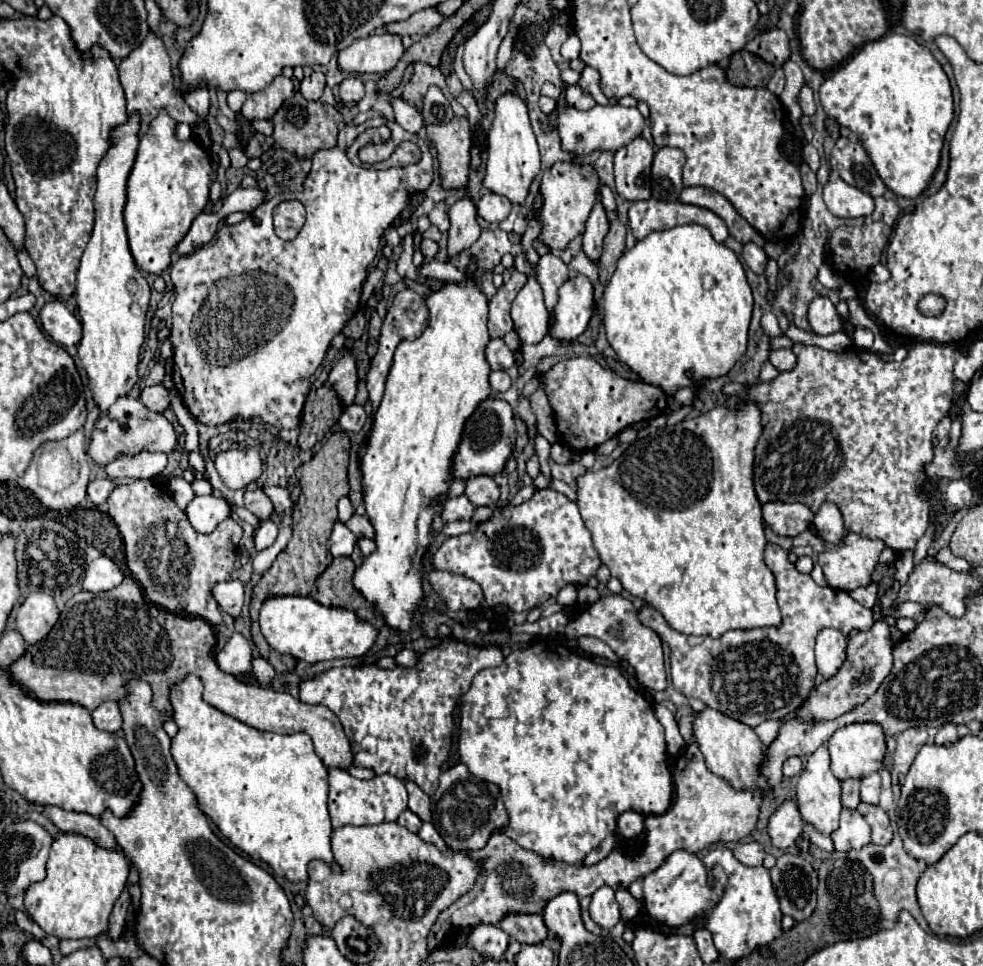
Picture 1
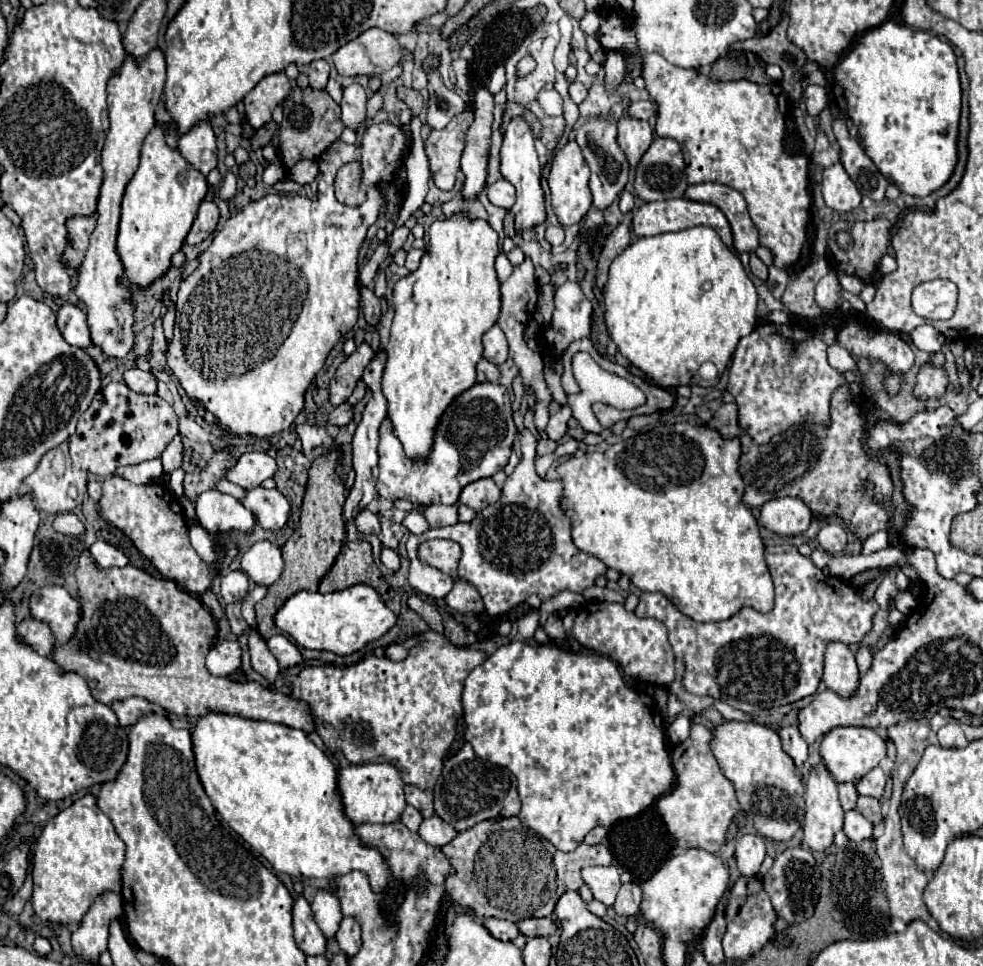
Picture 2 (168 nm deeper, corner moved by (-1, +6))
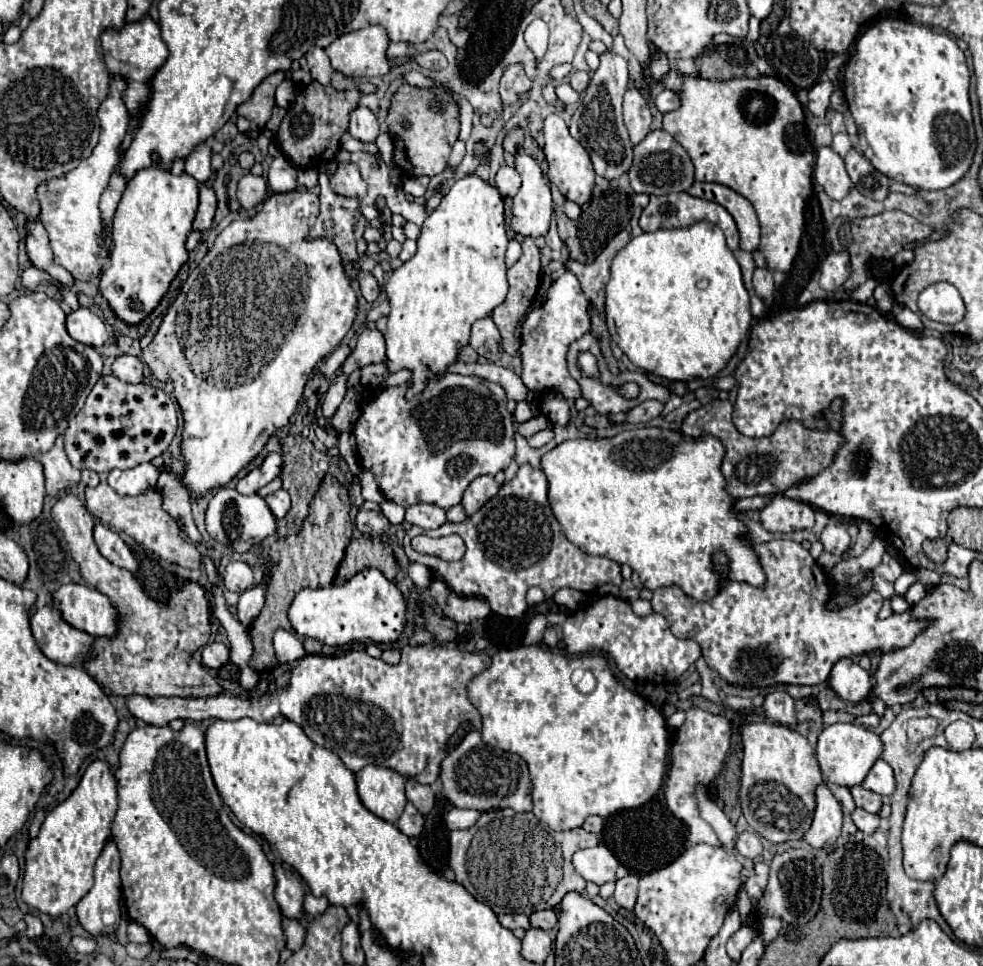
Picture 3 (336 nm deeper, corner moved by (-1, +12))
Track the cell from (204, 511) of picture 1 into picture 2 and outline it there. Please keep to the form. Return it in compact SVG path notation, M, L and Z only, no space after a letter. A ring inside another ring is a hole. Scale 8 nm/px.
M205 491L197 499L197 519L209 533L251 533L257 517L235 497L221 491Z

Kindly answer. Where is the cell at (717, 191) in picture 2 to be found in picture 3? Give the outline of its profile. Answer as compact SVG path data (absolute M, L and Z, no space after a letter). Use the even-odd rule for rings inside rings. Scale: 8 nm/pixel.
M693 183L687 193L699 199L715 201L731 213L741 235L741 249L755 251L759 247L759 221L753 205L743 195L719 183Z

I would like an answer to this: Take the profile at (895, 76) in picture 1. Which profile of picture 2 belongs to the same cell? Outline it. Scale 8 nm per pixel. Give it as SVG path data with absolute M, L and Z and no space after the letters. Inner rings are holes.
M885 21L867 31L853 51L837 65L837 85L843 89L847 101L847 115L859 129L863 149L901 193L913 197L927 197L943 187L957 165L957 139L961 117L961 81L957 71L957 57L951 45L927 31L911 29L895 21Z

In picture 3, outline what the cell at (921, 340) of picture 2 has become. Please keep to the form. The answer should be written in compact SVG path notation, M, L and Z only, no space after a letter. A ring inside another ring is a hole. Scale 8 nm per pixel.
M895 305L895 307L891 309L891 313L893 313L893 317L901 323L901 326L913 331L923 331L923 323L921 323L919 315L915 315L913 311L909 311L909 309L901 307L901 305Z

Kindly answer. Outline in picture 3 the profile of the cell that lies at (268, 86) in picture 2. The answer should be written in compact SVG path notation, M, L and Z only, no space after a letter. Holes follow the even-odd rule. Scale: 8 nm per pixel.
M277 71L273 75L269 75L267 79L263 79L259 83L259 87L253 91L251 99L245 101L237 113L247 117L251 121L251 129L263 129L265 123L271 117L271 109L275 105L275 89L277 85L285 79L283 71Z

